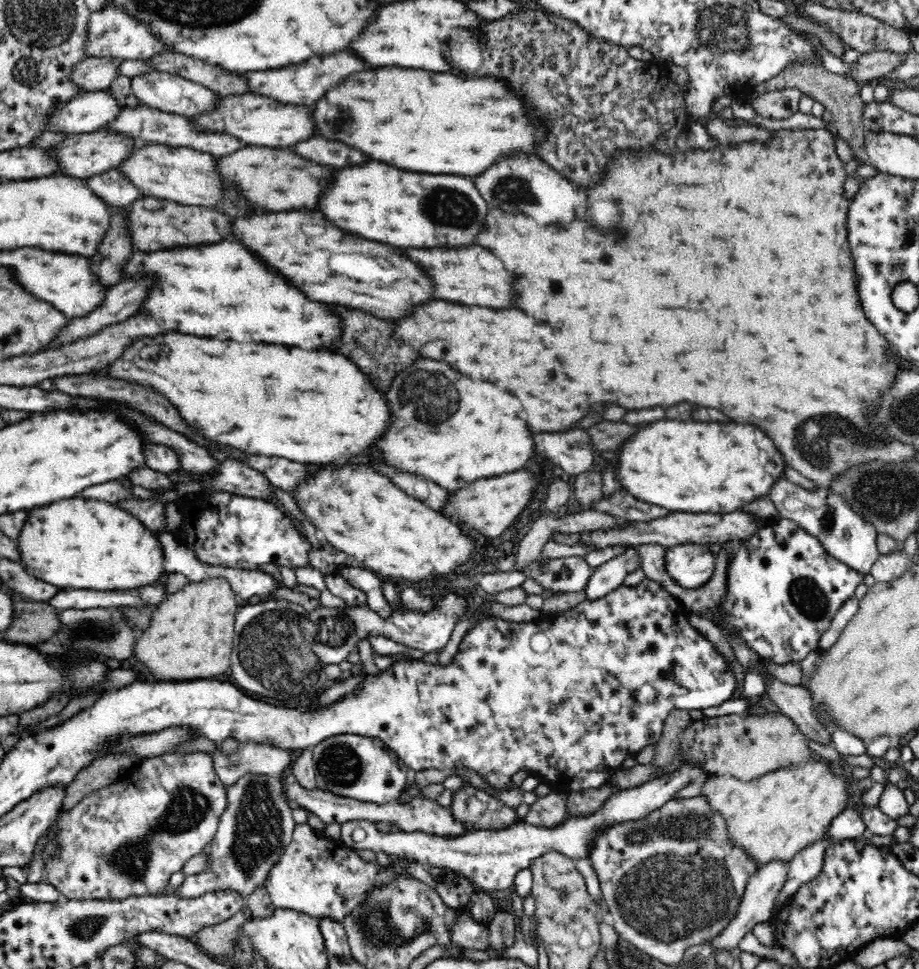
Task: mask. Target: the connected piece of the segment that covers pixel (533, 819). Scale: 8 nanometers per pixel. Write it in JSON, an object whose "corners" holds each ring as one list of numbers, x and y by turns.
{"corners":[[552,790,548,796,536,800,530,806,530,812,526,814,526,822,540,826,540,828,558,828,562,826,570,816,566,814,566,804,568,804,568,792,562,790]]}

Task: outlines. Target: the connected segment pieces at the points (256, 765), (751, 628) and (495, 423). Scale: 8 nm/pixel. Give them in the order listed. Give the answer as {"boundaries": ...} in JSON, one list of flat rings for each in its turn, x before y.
{"boundaries":[[[240,744,240,748,230,756,224,756,218,746,212,756,214,768,226,788,230,788,244,772,282,776,284,770,290,766,290,762,294,762,296,758,296,754,288,754,280,748,260,744]],[[780,518,762,526,752,538,742,542,726,570,724,600,718,602,714,612,710,612,710,618,728,636,742,640,746,650,760,662,772,662,778,666,788,662,804,662,808,654,820,646,820,638,830,628,838,608,854,598,854,590,862,584,864,576,864,572,858,572,856,568,846,566,846,562,834,558,834,554,822,546,822,538,814,538,814,534,808,534,794,520]],[[418,358,402,372,396,372,390,378,390,388,384,392,392,424,388,432,378,438,376,450,380,448,378,456,382,458,382,462,386,462,386,466,392,466,390,470,424,476,436,482,440,488,458,492,458,488,464,488,474,480,518,472,532,456,532,436,528,432,528,426,518,416,518,400,494,388,494,384,460,376,460,372,450,368,446,362]]]}

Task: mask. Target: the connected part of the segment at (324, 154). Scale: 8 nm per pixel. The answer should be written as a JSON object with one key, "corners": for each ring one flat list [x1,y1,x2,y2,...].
{"corners":[[310,138,306,142,298,142,298,144,290,146,290,150,296,156,302,156,312,162,326,164,326,166,338,166,338,168,346,166,346,164,368,162,368,158,360,150,350,148,342,142,330,142,324,138]]}

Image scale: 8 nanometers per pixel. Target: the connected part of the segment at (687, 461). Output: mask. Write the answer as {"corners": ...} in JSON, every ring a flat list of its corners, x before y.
{"corners":[[658,420,648,426,642,426,636,434,630,434,624,442,620,442,618,458,610,468,614,470,614,480,636,500,644,504,656,504,670,512,740,512,744,504,766,496,776,482,776,478,786,470,786,460,774,450,774,444,766,440,766,436,758,428,750,428,750,424,726,424,726,428,718,422,680,422,680,420]]}

